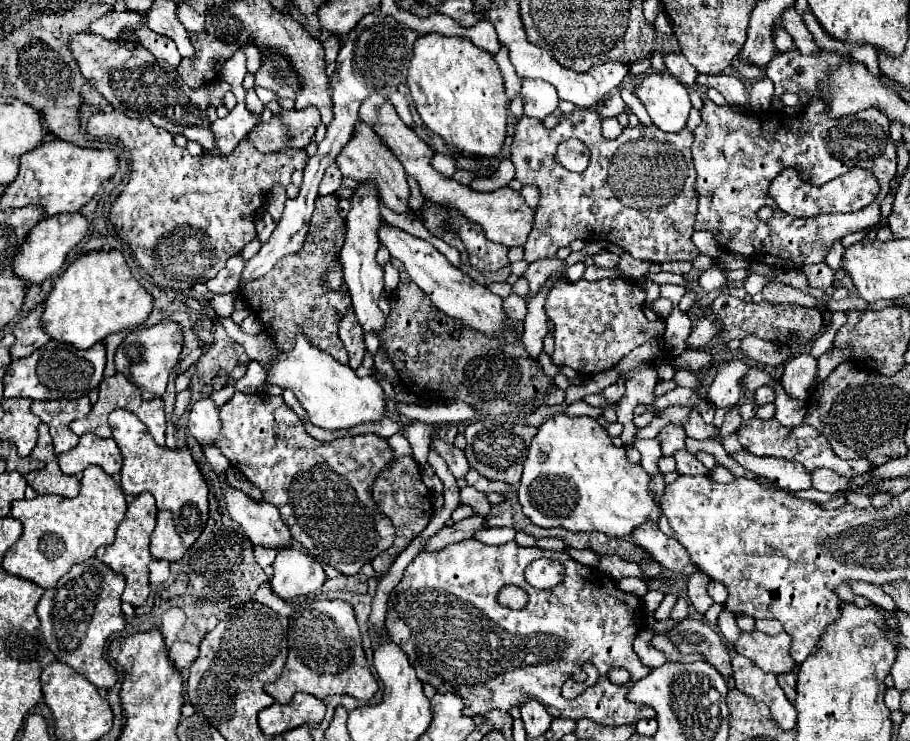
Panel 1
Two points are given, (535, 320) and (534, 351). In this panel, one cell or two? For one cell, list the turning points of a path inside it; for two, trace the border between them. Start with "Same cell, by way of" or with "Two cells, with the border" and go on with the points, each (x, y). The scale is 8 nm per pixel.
Same cell, by way of (531, 336)

